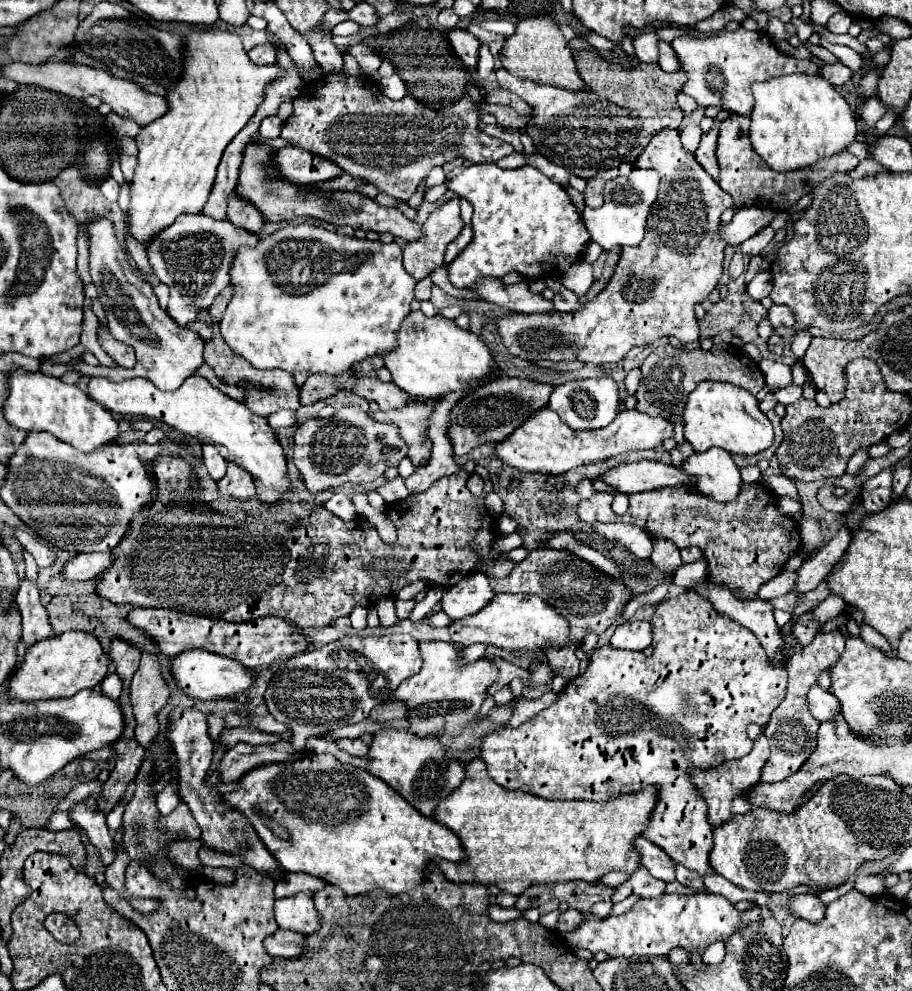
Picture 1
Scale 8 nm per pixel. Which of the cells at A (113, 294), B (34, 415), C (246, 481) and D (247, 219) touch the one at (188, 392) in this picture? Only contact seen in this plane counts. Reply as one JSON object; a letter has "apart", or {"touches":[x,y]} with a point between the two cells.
{"A":{"touches":[142,377]},"B":{"touches":[100,404]},"C":{"touches":[247,472]},"D":"apart"}

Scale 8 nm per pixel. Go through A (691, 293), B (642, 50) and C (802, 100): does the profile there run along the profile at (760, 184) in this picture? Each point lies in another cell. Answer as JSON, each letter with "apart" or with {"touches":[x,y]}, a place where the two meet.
{"A":{"touches":[726,192]},"B":"apart","C":{"touches":[775,169]}}

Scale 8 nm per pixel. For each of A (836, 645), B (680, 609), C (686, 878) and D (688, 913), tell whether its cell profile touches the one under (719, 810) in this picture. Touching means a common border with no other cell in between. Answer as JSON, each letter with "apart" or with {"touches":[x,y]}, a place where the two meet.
{"A":{"touches":[768,755]},"B":{"touches":[706,768]},"C":"apart","D":"apart"}

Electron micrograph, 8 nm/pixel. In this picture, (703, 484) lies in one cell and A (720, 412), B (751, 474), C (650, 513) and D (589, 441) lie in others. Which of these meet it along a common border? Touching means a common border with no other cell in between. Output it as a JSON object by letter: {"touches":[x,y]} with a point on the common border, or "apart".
{"A":{"touches":[710,448]},"B":{"touches":[740,475]},"C":{"touches":[721,501]},"D":"apart"}

